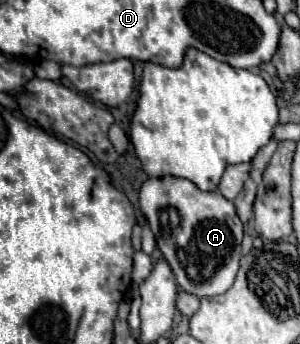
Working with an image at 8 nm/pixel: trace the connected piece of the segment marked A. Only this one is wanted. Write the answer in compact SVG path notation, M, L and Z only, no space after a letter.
M167 177L167 179L149 179L139 191L139 205L157 239L159 251L163 253L167 263L171 263L171 269L175 271L177 283L183 291L189 291L197 297L211 297L221 295L233 285L233 279L239 269L241 239L243 239L243 223L235 211L233 201L223 199L223 195L219 195L217 191L213 193L199 191L187 179Z

